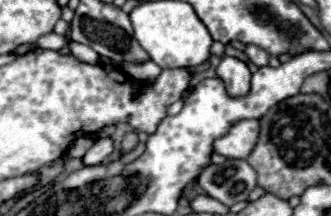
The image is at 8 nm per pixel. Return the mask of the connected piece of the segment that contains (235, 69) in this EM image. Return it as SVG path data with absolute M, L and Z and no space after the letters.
M224 56L220 66L216 68L216 74L224 82L226 92L230 96L240 98L240 96L246 96L250 92L250 70L242 60Z

